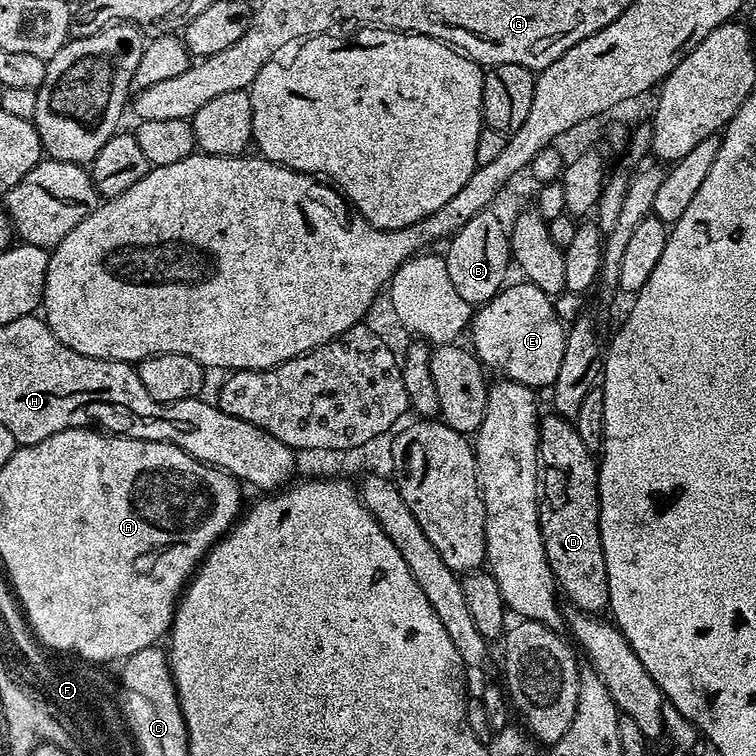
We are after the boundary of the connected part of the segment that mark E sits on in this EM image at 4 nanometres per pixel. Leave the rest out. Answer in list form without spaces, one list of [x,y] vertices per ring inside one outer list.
[[[527,282],[509,283],[493,300],[479,305],[470,321],[471,351],[489,373],[525,384],[533,390],[547,389],[561,369],[566,350],[566,324],[556,313],[553,297]]]

